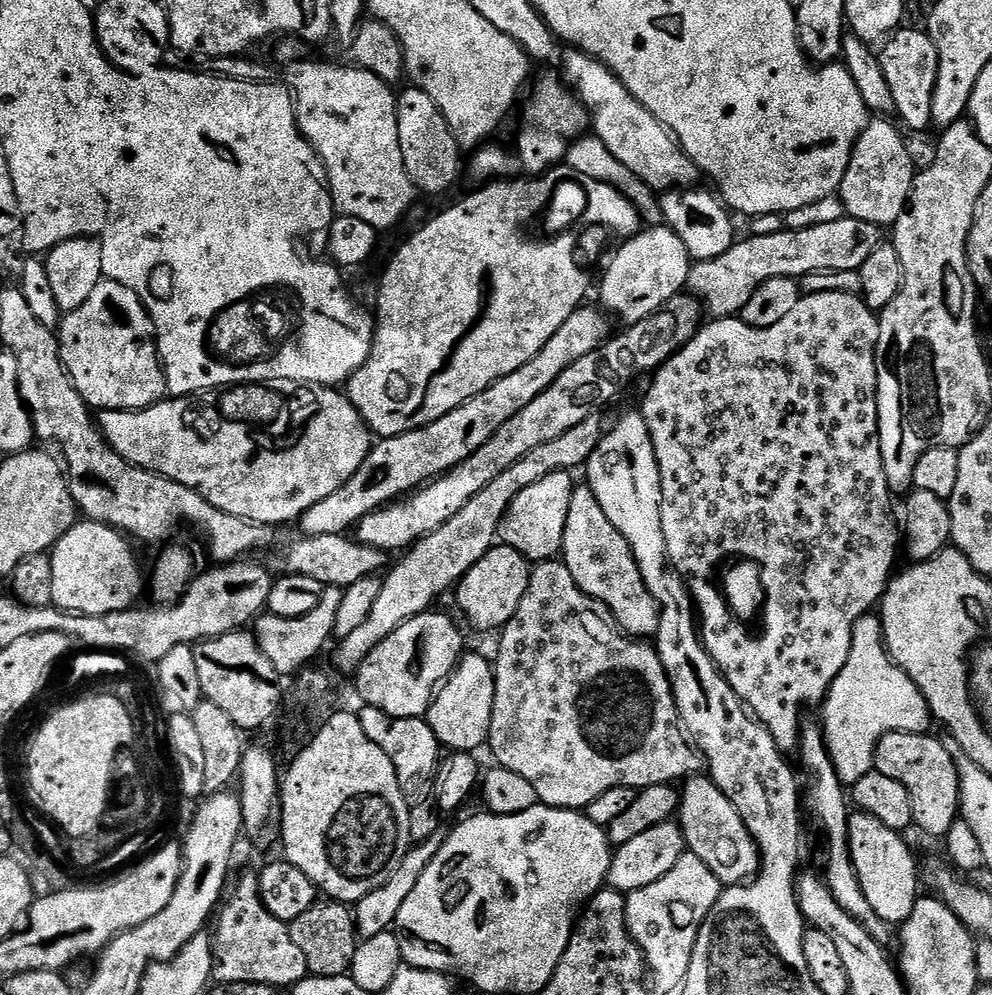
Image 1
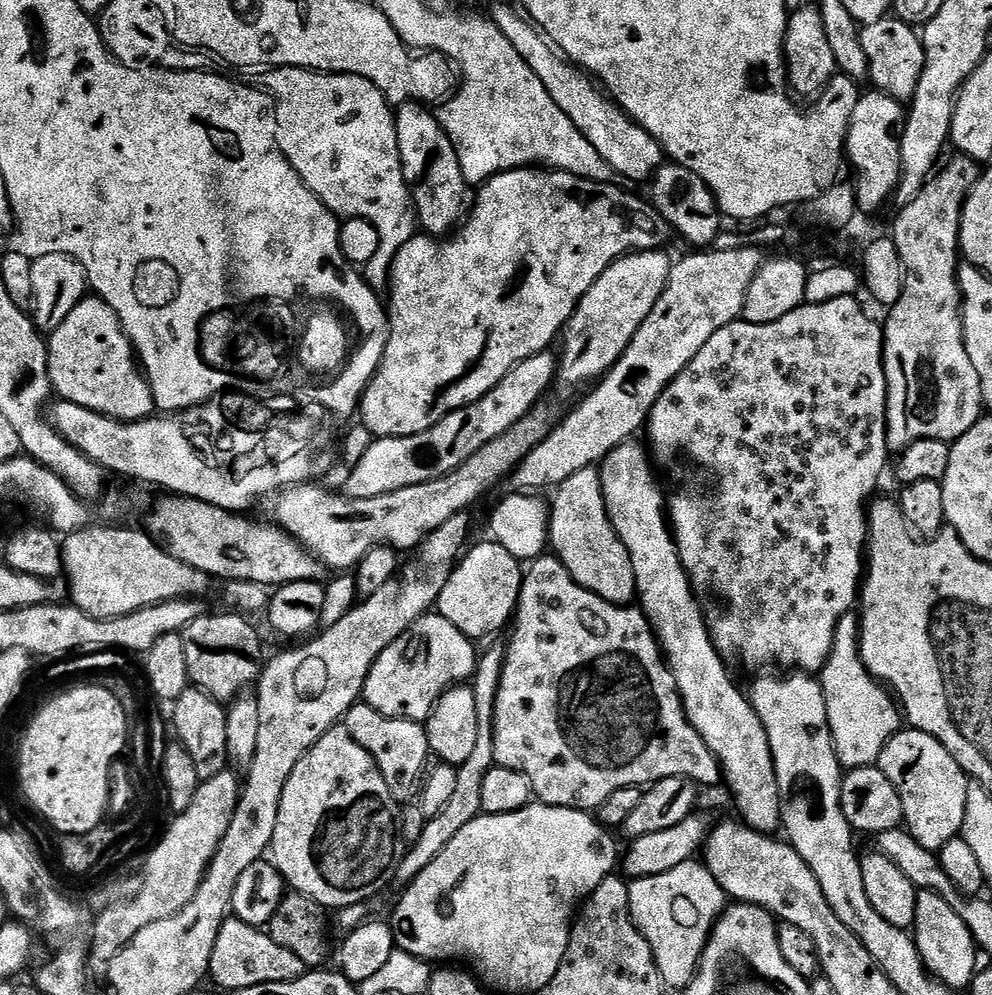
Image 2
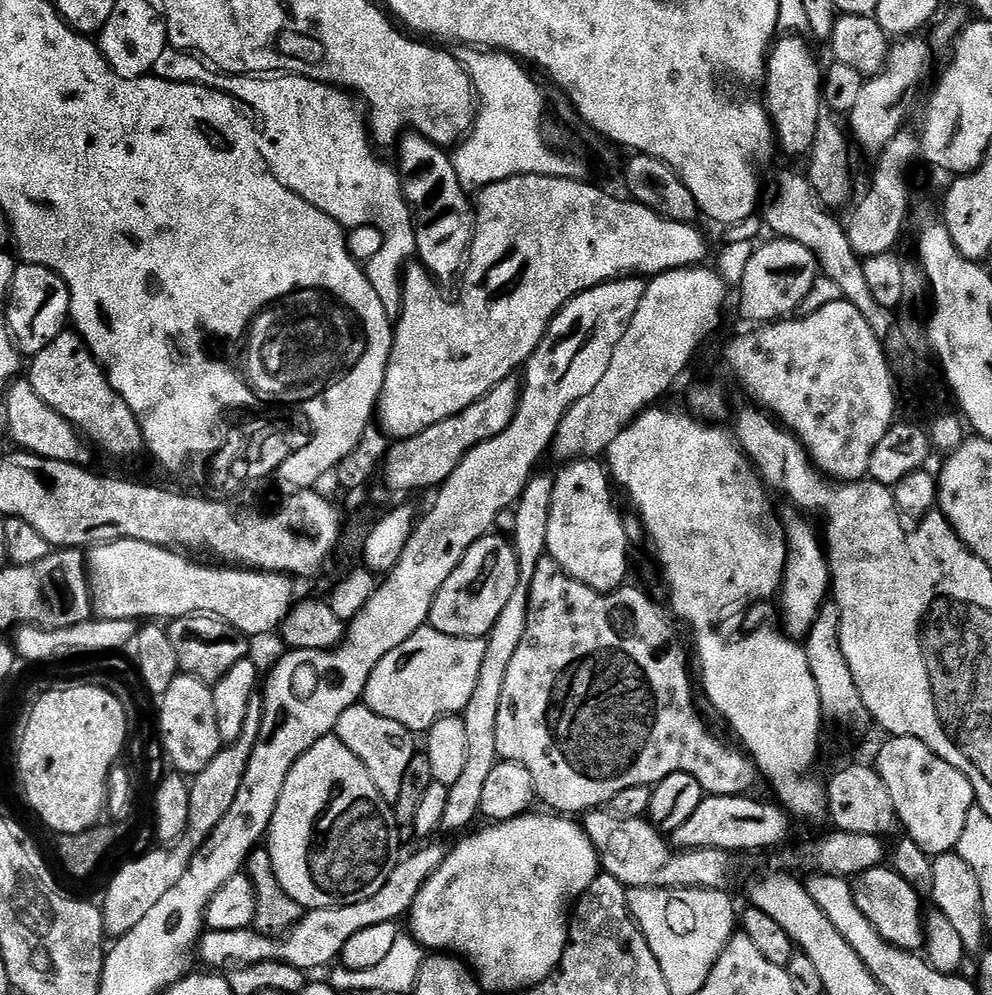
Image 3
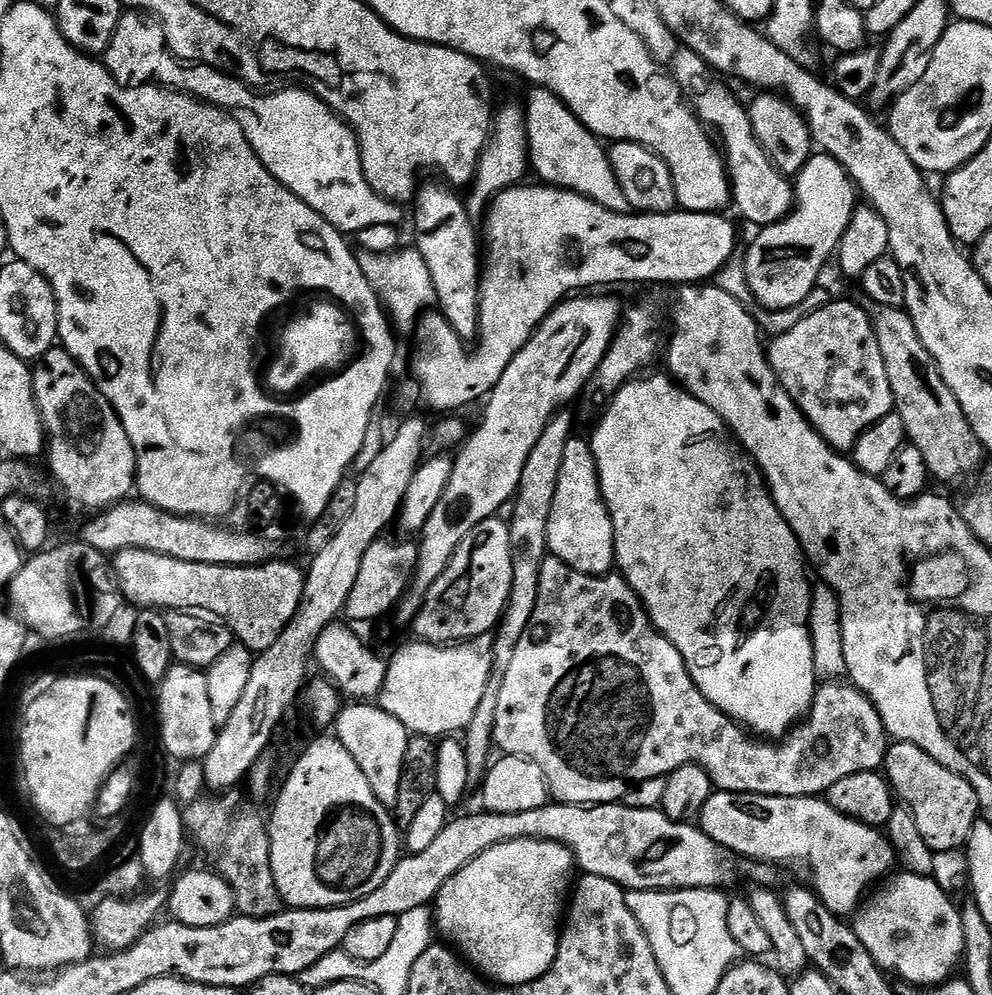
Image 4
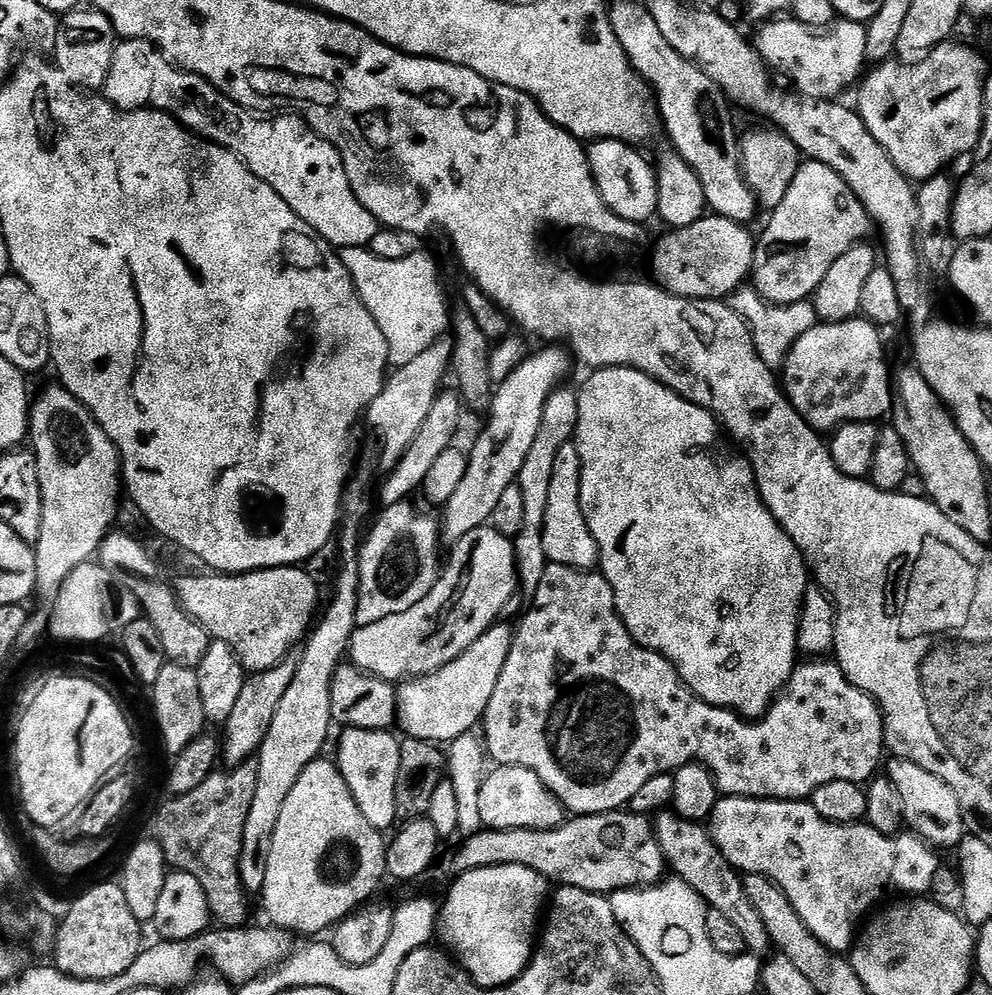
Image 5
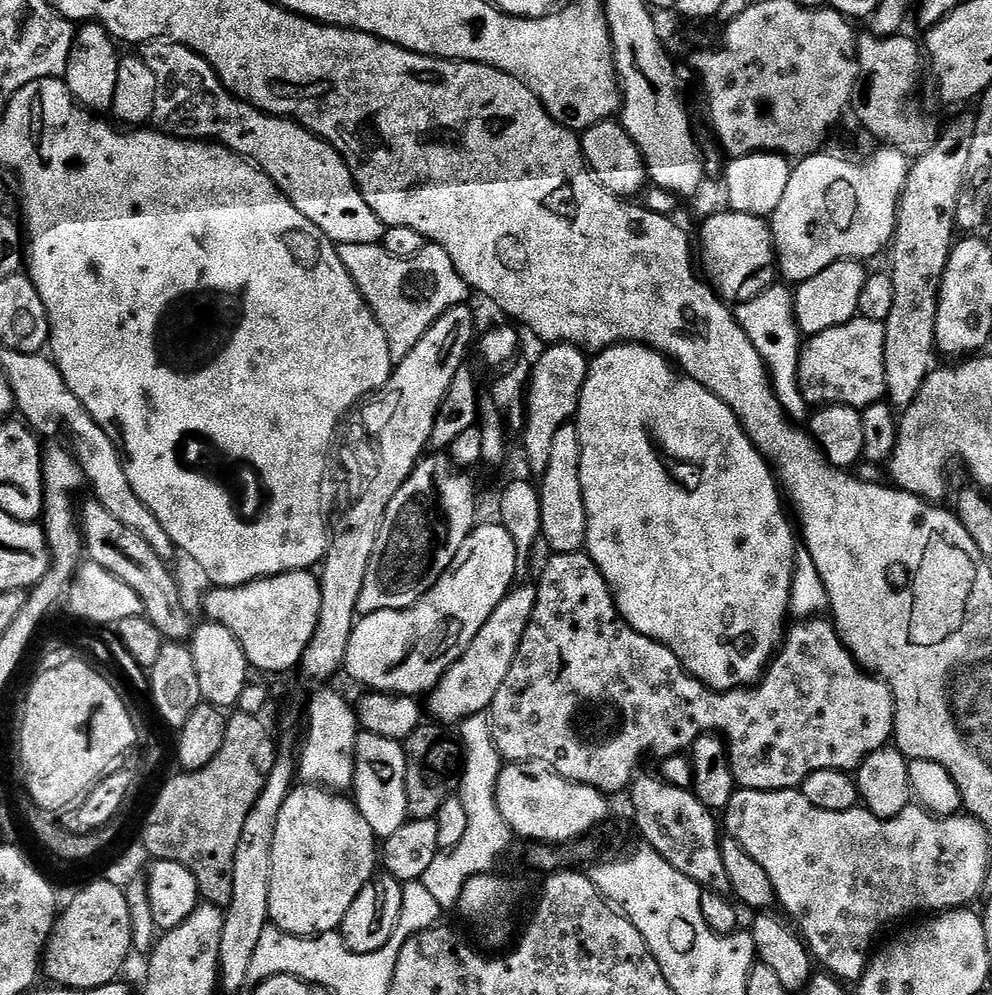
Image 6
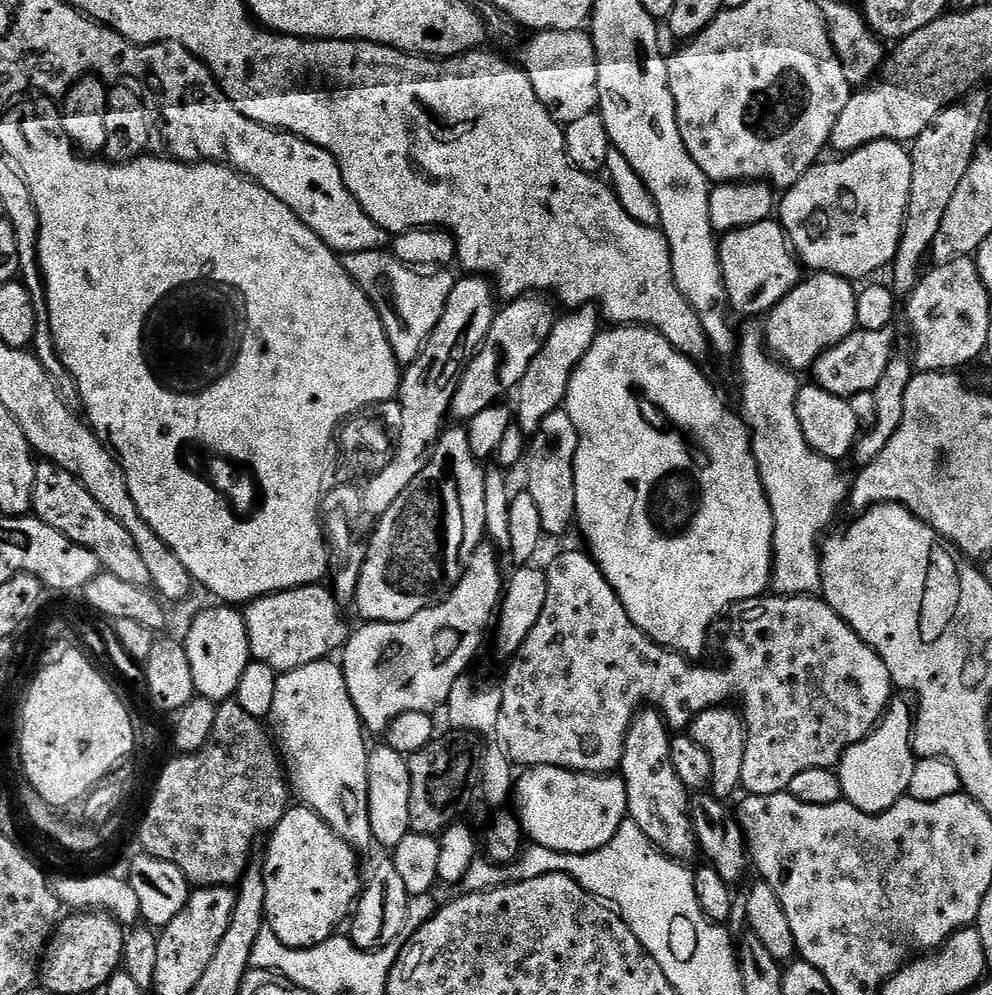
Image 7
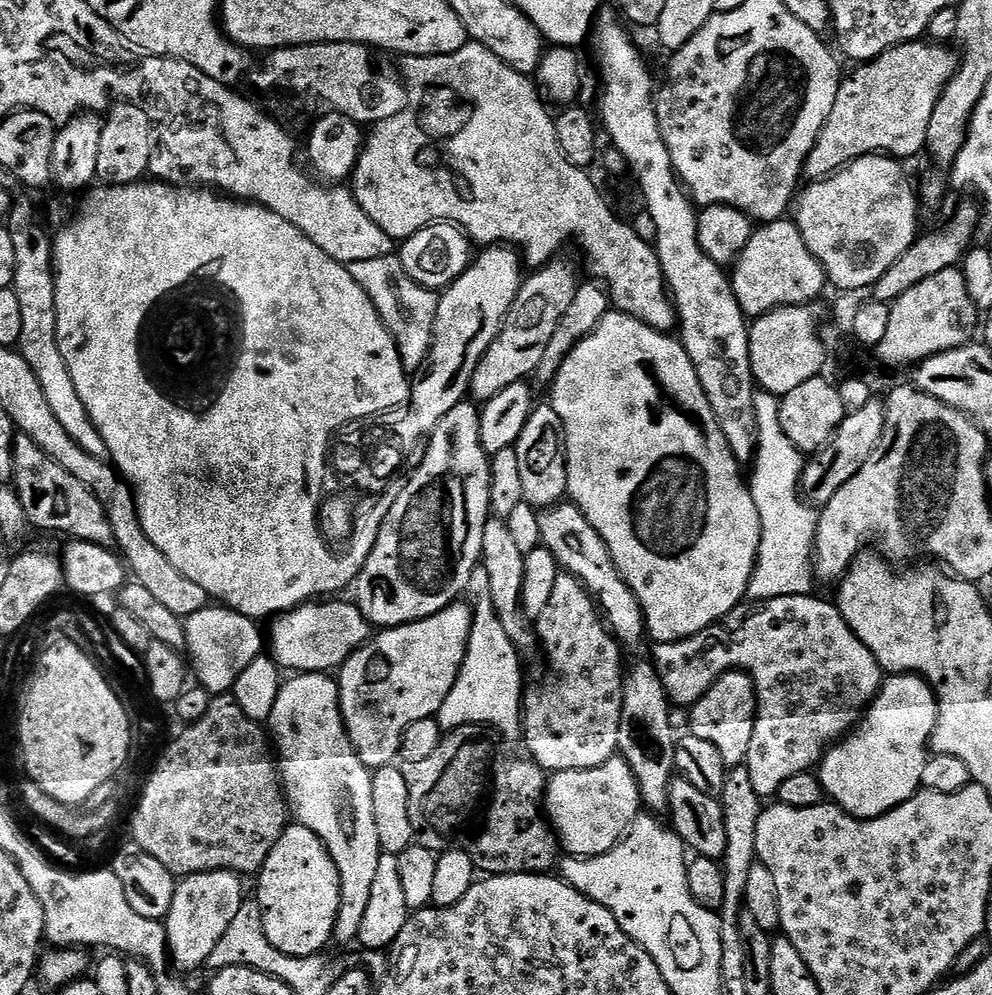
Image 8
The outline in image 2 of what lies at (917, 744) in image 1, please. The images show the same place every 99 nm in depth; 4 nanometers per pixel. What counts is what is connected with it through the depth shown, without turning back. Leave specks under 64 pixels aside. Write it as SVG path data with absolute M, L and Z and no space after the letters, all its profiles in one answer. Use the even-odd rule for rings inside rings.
M917 728L896 732L886 742L880 754L878 767L882 770L882 774L886 774L886 778L890 778L890 782L894 782L894 790L898 790L898 798L902 798L906 830L916 839L918 846L939 853L940 849L946 846L946 842L957 839L963 833L970 778L962 770L962 766L954 762L950 750L946 750L946 746L938 742L938 738L919 732Z

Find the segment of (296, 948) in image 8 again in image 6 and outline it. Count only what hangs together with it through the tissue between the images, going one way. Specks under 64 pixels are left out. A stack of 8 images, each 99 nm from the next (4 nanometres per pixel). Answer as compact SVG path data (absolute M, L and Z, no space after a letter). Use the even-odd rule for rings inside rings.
M296 786L286 798L282 814L278 814L278 826L274 830L274 870L270 874L268 918L284 932L295 936L321 936L324 932L337 931L354 898L358 898L358 894L362 894L364 887L377 875L378 838L355 803L340 796L343 795L323 786Z

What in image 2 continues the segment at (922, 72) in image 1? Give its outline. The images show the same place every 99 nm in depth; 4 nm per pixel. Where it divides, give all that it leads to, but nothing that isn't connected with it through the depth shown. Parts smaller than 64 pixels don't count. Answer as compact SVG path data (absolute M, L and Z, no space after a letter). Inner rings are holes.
M885 18L860 29L862 50L866 50L868 80L875 91L901 102L911 101L918 90L918 78L924 69L924 41L915 27L897 18Z

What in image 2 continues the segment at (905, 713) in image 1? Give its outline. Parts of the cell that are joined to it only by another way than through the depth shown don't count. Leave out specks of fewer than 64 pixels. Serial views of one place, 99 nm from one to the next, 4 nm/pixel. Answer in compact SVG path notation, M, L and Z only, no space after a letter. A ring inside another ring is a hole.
M850 611L839 620L835 630L831 654L818 679L823 686L826 698L827 718L830 722L832 741L841 769L852 771L857 767L848 760L856 760L856 736L872 736L872 744L864 740L864 763L867 767L875 765L886 742L902 728L902 714L893 695L879 681L868 675L859 659L859 615ZM844 740L844 744L840 744Z

